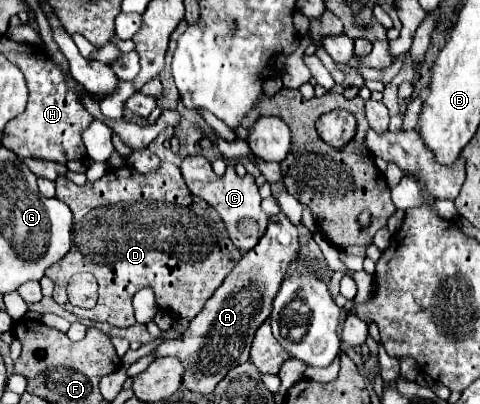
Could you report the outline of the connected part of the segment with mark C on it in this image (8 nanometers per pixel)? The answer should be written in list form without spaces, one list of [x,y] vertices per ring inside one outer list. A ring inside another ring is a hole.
[[[192,154],[186,156],[182,166],[182,176],[186,180],[186,186],[190,188],[190,192],[202,200],[206,200],[222,218],[222,222],[226,224],[226,230],[230,234],[230,240],[244,252],[248,252],[252,246],[256,246],[258,238],[262,238],[266,226],[268,226],[268,216],[260,210],[260,194],[258,194],[258,186],[254,184],[254,176],[246,174],[246,176],[238,176],[234,172],[234,166],[228,164],[226,174],[220,178],[214,174],[210,162],[200,156],[200,154]]]

